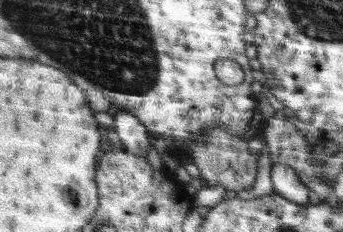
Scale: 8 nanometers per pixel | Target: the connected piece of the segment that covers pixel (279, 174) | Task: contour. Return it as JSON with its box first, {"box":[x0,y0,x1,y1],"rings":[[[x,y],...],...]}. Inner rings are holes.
{"box":[272,163,309,204],"rings":[[[284,163],[272,164],[274,192],[296,204],[309,204],[309,188],[299,181],[296,173]]]}

